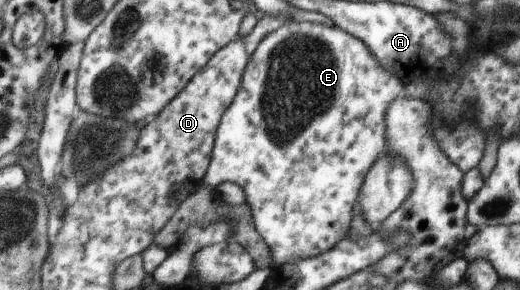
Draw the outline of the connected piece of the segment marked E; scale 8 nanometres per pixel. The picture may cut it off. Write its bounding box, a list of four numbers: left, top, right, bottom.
[204,21,404,268]

